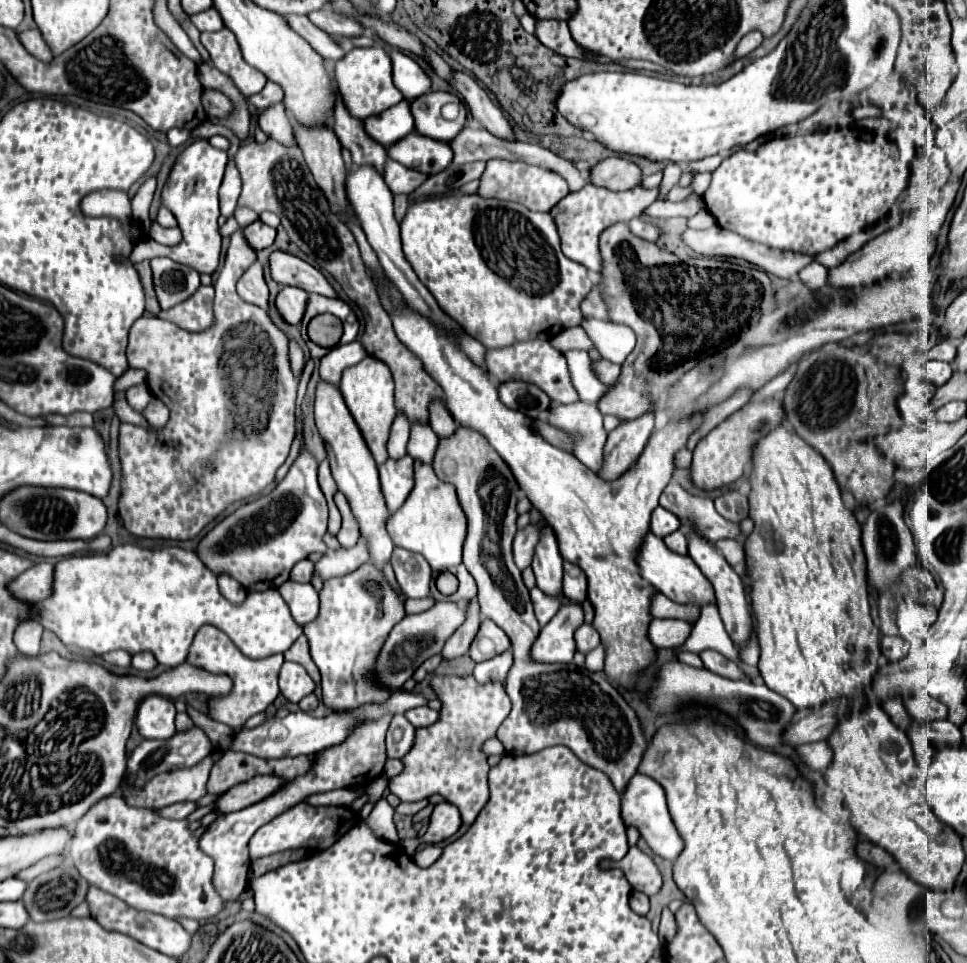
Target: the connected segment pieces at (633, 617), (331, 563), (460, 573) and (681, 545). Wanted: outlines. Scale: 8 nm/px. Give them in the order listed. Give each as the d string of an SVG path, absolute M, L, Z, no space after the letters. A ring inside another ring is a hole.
M387 284L385 294L389 294L395 304L393 330L397 338L423 360L425 370L441 384L455 422L487 436L489 444L509 464L533 508L553 526L563 560L577 564L585 572L587 598L595 610L593 626L597 626L601 642L605 642L607 656L603 670L607 678L615 680L621 688L633 690L641 672L657 660L657 648L647 636L653 620L649 612L651 600L657 590L641 578L637 570L637 550L641 548L641 538L649 532L649 518L659 504L659 494L671 480L673 454L685 448L689 434L699 426L703 414L669 422L649 438L631 470L613 482L605 482L593 470L581 466L573 454L547 444L535 434L525 414L501 404L497 386L489 380L487 372L465 358L455 338L447 338L435 324L411 310L395 284Z
M359 538L357 546L345 550L327 550L325 556L315 564L315 572L321 578L331 578L331 576L343 576L359 568L361 564L369 562L369 548L365 546L365 538Z
M455 566L451 568L451 572L459 578L459 590L451 596L441 596L437 590L431 590L431 596L435 600L453 600L453 602L461 602L461 600L469 600L469 598L475 598L477 596L477 586L475 586L475 580L473 576L465 570L465 566Z
M681 530L669 534L669 536L663 538L663 540L665 540L665 544L667 544L669 550L673 550L673 552L677 552L677 554L681 554L681 556L687 554L687 542L685 542L685 534L683 534Z

